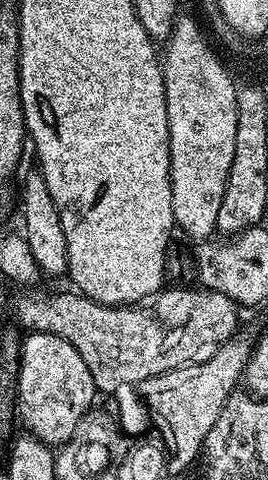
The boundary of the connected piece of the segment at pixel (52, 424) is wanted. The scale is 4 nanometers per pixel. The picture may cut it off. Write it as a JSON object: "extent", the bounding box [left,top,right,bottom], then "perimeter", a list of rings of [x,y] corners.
{"extent":[16,332,96,446],"perimeter":[[[30,332],[27,340],[20,344],[20,359],[18,362],[18,375],[16,377],[16,393],[18,392],[18,404],[16,400],[16,416],[27,433],[35,436],[40,442],[51,446],[61,446],[68,443],[72,434],[76,434],[76,426],[84,418],[84,414],[91,411],[90,404],[96,397],[96,389],[92,382],[92,374],[88,374],[88,366],[84,366],[84,358],[76,354],[76,350],[64,338],[60,338],[51,332]]]}

